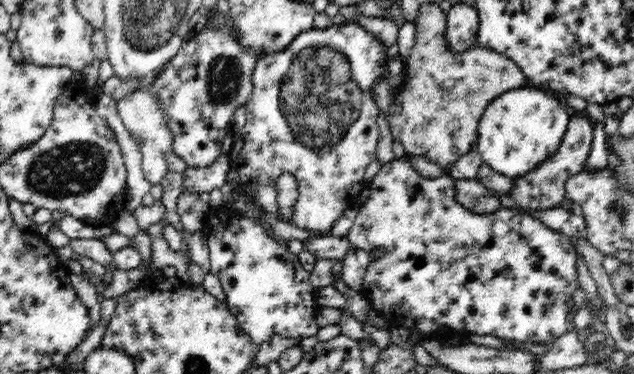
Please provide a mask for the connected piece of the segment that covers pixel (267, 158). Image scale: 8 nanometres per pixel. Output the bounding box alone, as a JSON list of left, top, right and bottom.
[228,21,389,236]

